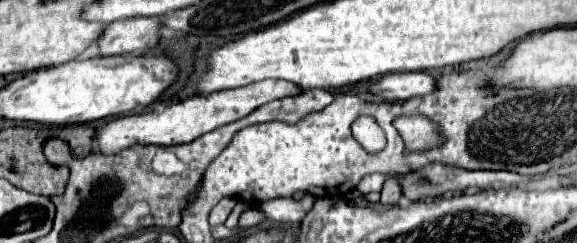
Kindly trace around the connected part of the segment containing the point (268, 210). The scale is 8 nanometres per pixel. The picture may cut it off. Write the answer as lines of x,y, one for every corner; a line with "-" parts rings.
306,194
302,200
274,198
274,200
266,200
266,202
258,202
258,204
254,204
254,208
260,210
268,220
300,224
302,218
306,216
306,212
312,208
312,202
314,202
314,196

